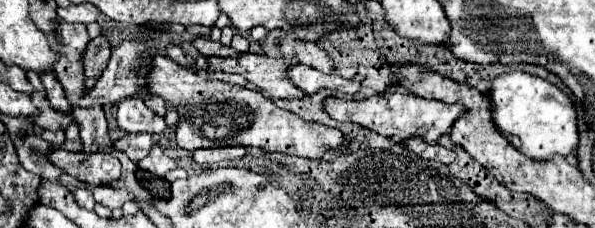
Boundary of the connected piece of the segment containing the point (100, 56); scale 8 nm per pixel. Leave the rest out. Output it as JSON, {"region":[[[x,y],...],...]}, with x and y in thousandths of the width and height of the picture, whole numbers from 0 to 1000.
{"region":[[[166,154],[163,171],[153,171],[153,189],[146,197],[146,215],[139,232],[146,399],[153,390],[153,373],[160,373],[160,355],[166,346],[166,320],[173,320],[173,303],[180,294],[183,241],[187,241],[187,197],[183,197],[176,154]]]}

